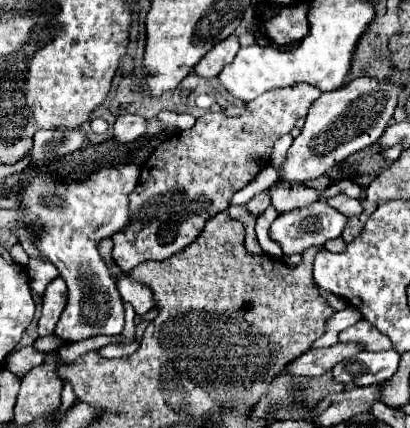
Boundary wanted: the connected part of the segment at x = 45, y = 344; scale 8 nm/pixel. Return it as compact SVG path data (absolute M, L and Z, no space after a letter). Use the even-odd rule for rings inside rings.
M51 334L51 336L47 336L47 338L37 338L35 344L37 344L37 348L43 350L43 352L53 352L53 350L59 350L61 346L67 346L67 342L55 338L55 334Z

